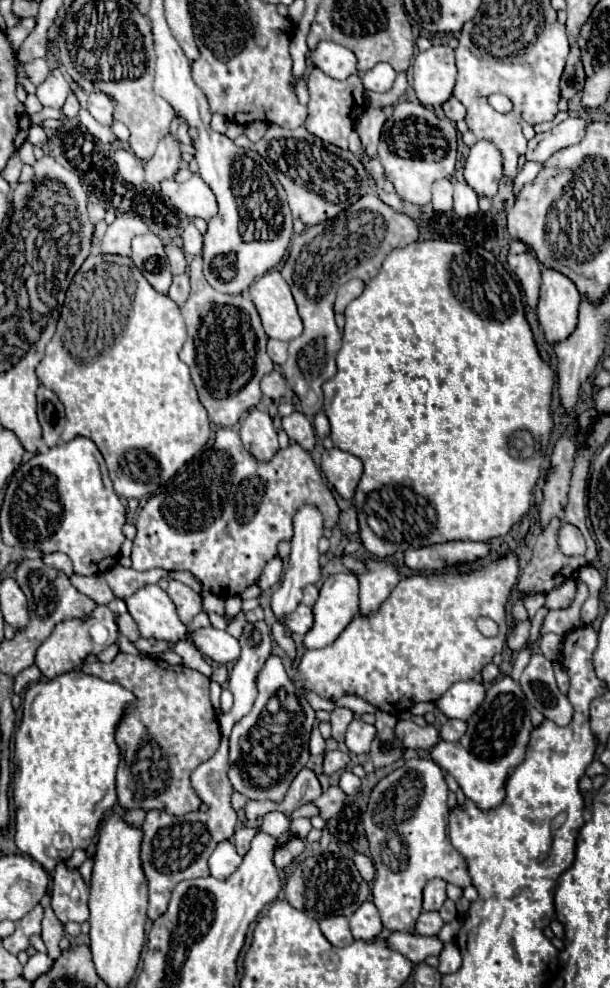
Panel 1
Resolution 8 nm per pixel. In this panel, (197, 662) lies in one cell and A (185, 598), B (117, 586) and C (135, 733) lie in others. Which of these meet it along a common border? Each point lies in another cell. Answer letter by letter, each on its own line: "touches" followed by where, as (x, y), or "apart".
A: apart
B: apart
C: touches (196, 670)

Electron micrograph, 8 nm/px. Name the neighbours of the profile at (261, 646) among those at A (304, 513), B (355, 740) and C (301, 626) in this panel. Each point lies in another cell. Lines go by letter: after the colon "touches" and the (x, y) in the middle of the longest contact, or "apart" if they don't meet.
A: touches (271, 632)
B: apart
C: apart

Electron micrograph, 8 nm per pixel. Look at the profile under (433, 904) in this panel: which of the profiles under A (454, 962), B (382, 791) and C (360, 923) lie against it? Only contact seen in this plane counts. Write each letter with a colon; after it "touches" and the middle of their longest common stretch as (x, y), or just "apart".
A: apart
B: touches (425, 885)
C: apart

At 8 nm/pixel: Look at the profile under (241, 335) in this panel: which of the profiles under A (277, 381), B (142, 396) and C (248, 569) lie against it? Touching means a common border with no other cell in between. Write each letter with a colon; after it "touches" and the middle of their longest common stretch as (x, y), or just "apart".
A: touches (260, 382)
B: touches (199, 399)
C: touches (227, 426)

